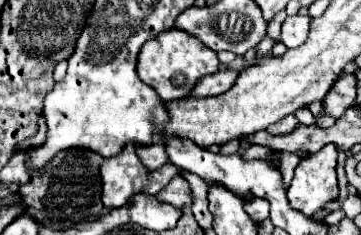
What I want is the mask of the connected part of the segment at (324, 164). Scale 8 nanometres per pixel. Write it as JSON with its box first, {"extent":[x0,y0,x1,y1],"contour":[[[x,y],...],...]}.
{"extent":[287,144,337,216],"contour":[[[327,144],[317,154],[303,158],[295,168],[293,182],[287,190],[291,208],[313,216],[327,202],[337,200],[337,146]]]}

